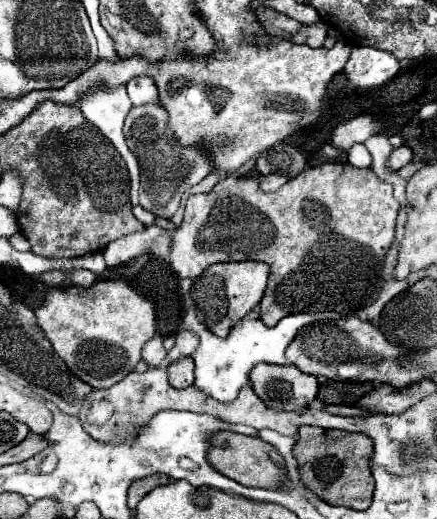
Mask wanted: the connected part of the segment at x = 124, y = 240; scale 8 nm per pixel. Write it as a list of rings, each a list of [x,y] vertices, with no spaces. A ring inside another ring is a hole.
[[[153,225],[153,227],[145,227],[145,231],[141,231],[141,233],[131,233],[131,235],[125,235],[121,239],[111,241],[103,251],[107,265],[117,267],[121,263],[127,263],[133,257],[147,253],[151,241],[155,241],[163,233],[167,233],[167,231]]]

